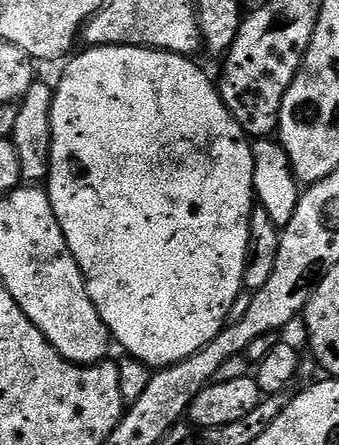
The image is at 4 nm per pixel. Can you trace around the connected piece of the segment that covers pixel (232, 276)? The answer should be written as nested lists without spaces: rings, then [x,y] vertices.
[[[126,44],[106,48],[89,46],[81,51],[85,52],[78,51],[68,61],[70,64],[66,66],[61,81],[56,81],[53,93],[53,141],[47,181],[49,201],[55,210],[55,218],[59,218],[67,246],[85,276],[91,302],[95,302],[95,310],[99,310],[99,318],[103,318],[108,326],[112,339],[116,343],[118,340],[128,355],[134,356],[151,370],[169,368],[203,350],[203,346],[210,344],[225,329],[230,319],[229,311],[236,306],[237,295],[243,292],[249,216],[255,207],[253,144],[221,101],[218,85],[214,81],[212,84],[208,74],[199,65],[192,64],[194,61],[190,57],[155,48],[132,48]]]

